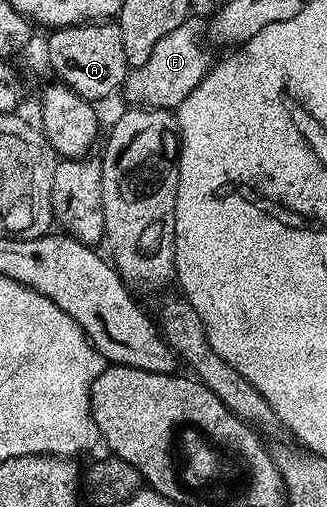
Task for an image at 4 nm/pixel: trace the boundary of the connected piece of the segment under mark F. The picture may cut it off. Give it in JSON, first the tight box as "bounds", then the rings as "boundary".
{"bounds":[124,16,212,111],"boundary":[[[197,16],[186,19],[180,28],[175,28],[168,32],[168,36],[163,36],[156,43],[156,48],[152,48],[152,56],[142,66],[135,66],[126,75],[124,91],[126,90],[127,103],[141,104],[151,110],[177,111],[188,96],[204,80],[204,76],[210,70],[212,59],[208,51],[202,47],[202,42],[198,37],[204,34],[204,22]]]}

